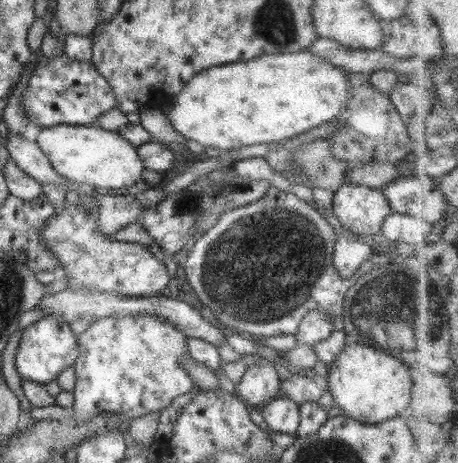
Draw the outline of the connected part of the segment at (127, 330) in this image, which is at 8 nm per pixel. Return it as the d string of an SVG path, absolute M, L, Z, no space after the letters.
M128 314L124 317L107 317L91 321L76 338L79 356L72 364L75 375L72 390L74 401L69 412L78 423L89 420L101 411L121 413L122 416L133 420L142 414L160 412L179 395L193 393L194 384L179 365L179 360L187 356L185 339L186 336L183 336L172 324L149 314Z

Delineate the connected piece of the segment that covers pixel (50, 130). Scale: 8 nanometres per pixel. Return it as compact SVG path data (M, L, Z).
M55 125L42 128L36 137L36 143L47 157L51 168L59 176L81 188L128 187L140 179L143 170L135 146L115 131L97 125Z

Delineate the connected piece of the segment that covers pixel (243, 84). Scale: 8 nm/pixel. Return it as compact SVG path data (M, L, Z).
M309 51L294 53L263 54L251 60L219 65L194 74L185 86L164 104L164 116L171 128L187 140L201 146L230 151L252 144L272 144L285 141L307 132L313 126L331 122L338 116L348 99L348 73L340 67L331 66Z

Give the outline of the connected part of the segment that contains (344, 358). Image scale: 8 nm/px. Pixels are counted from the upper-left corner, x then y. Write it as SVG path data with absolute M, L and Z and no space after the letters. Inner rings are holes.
M344 344L343 351L328 365L326 390L347 418L361 423L379 423L401 413L407 413L410 401L410 370L402 357L391 357L383 352L359 344Z

